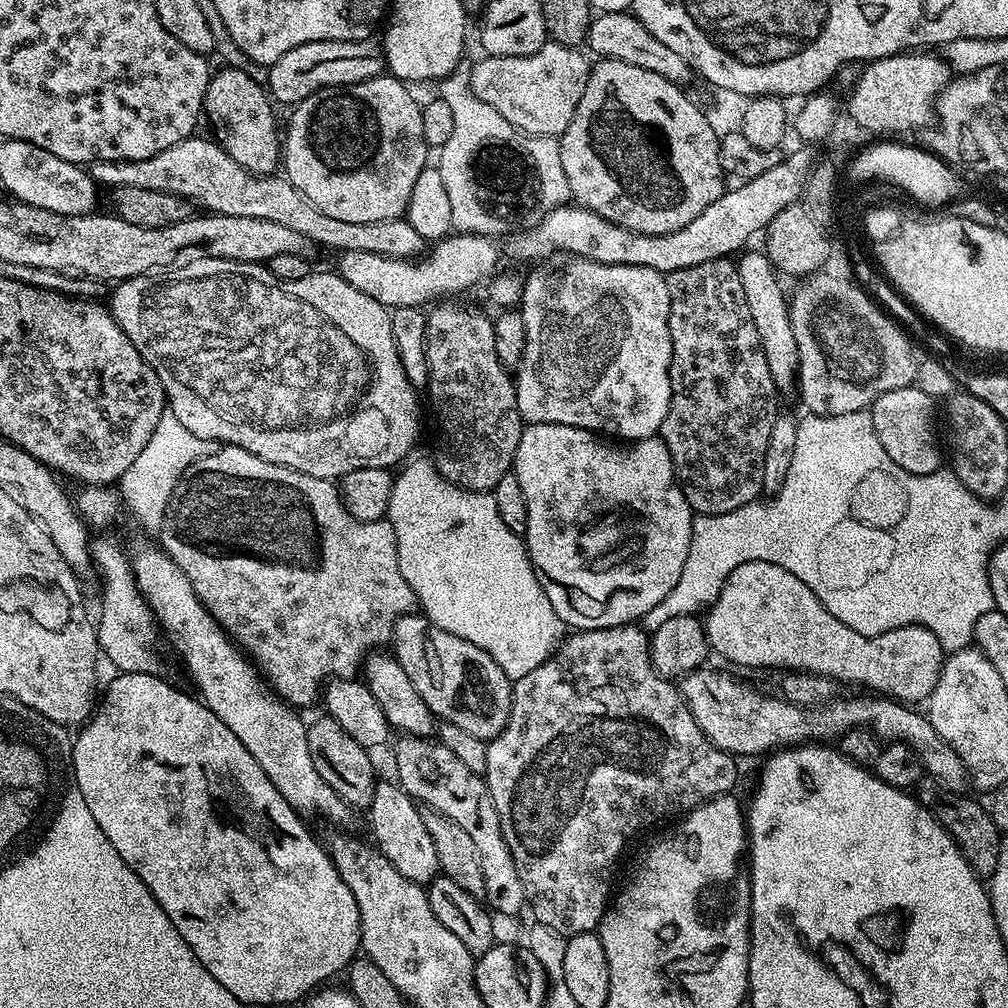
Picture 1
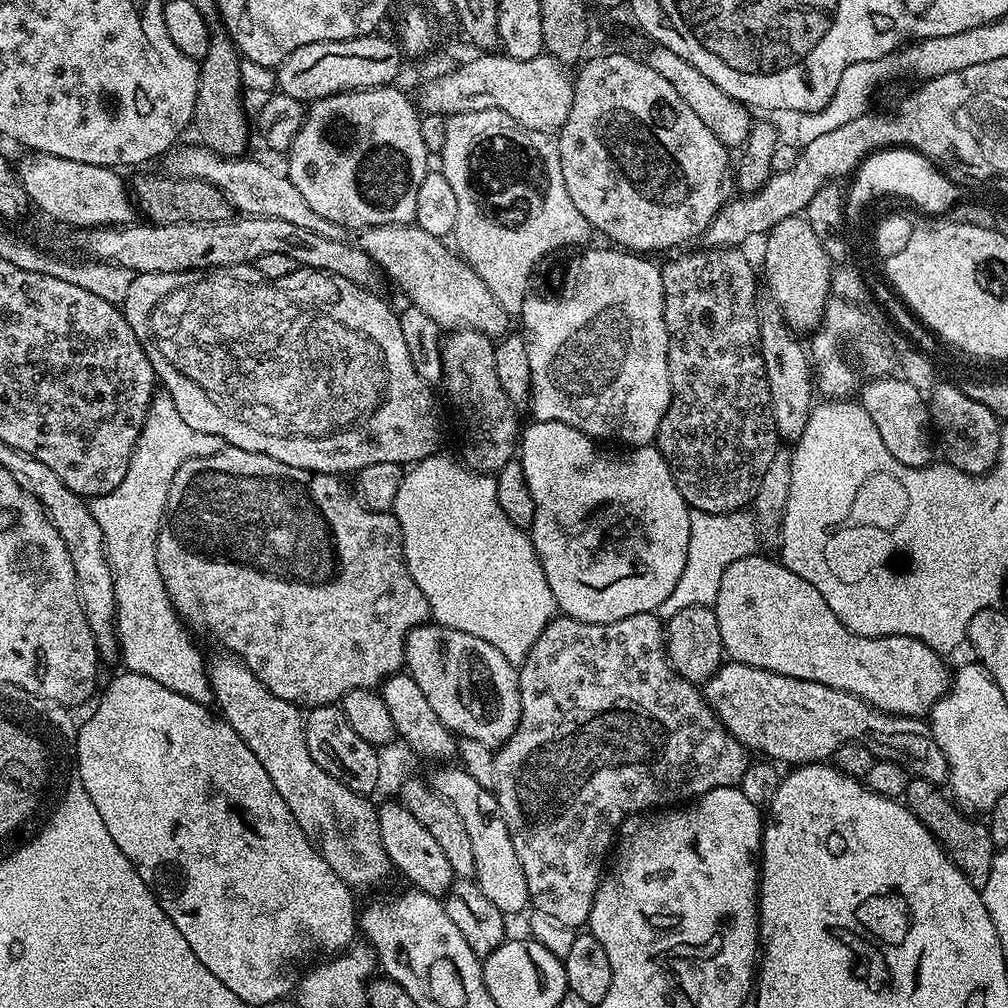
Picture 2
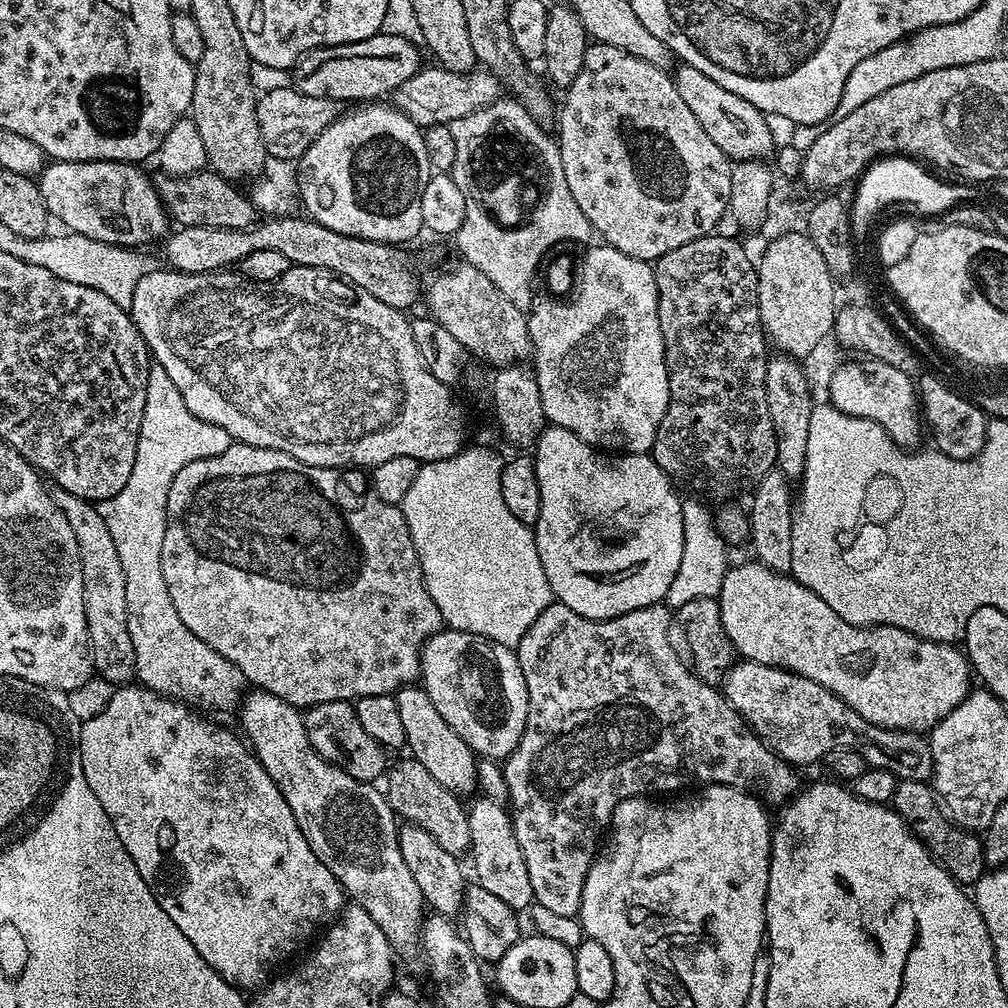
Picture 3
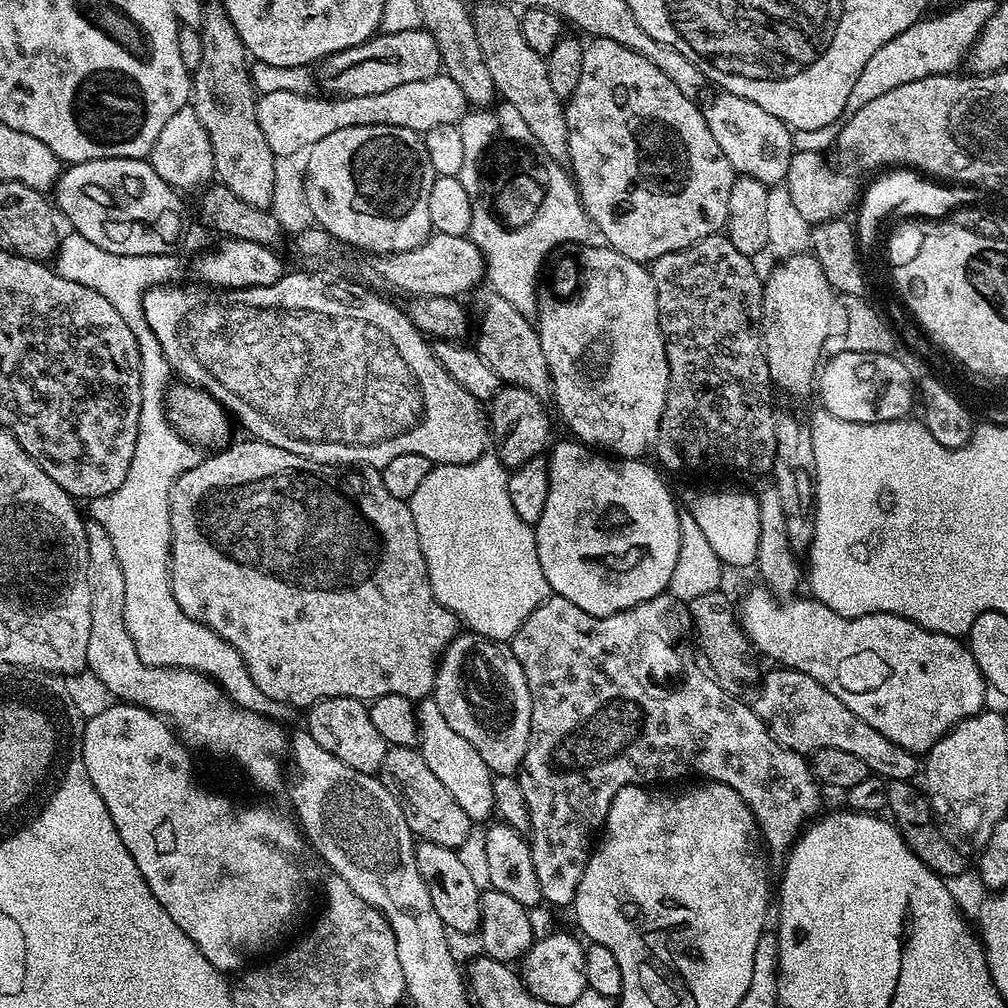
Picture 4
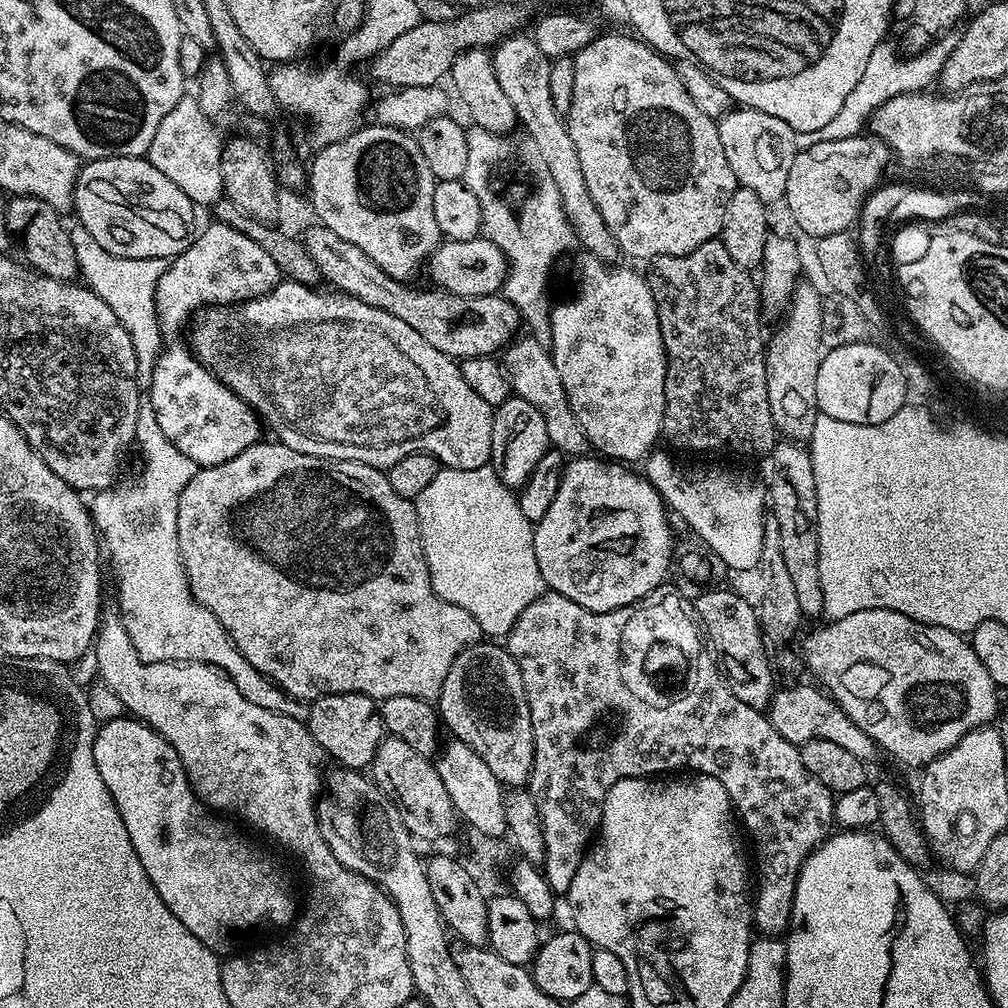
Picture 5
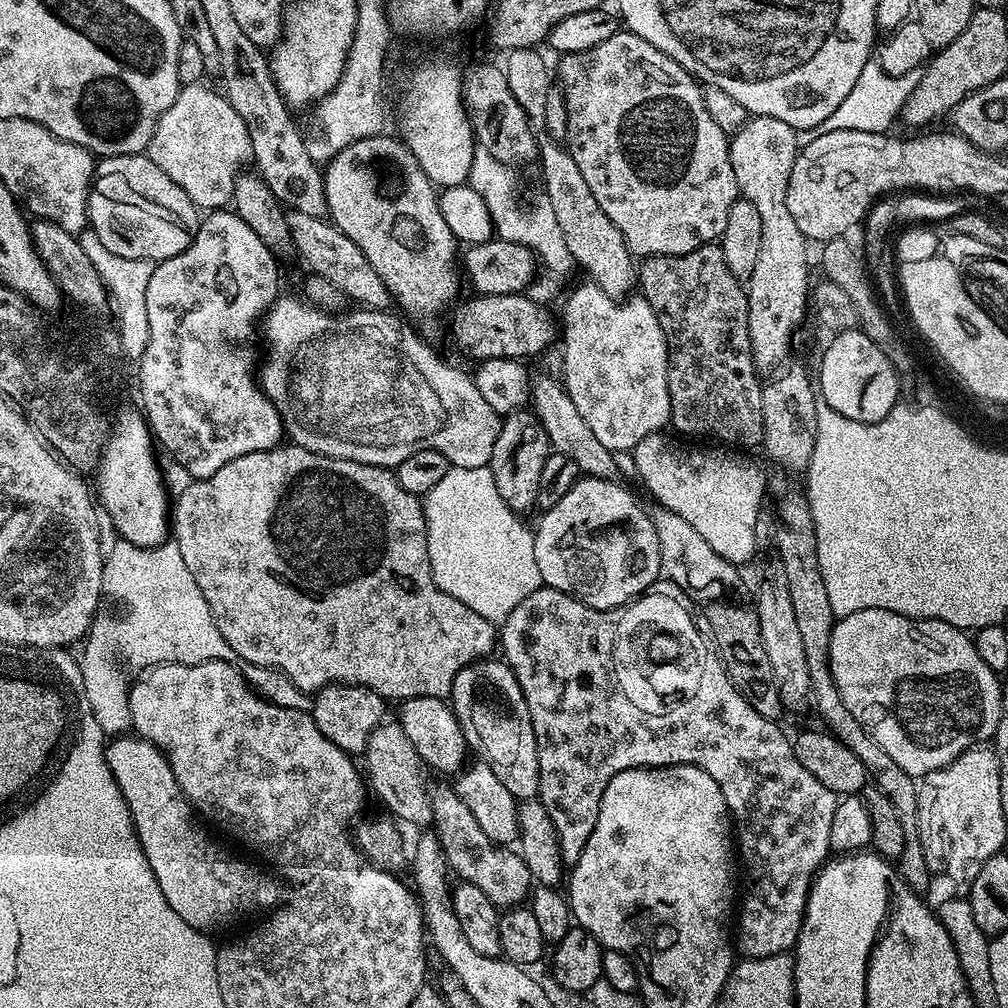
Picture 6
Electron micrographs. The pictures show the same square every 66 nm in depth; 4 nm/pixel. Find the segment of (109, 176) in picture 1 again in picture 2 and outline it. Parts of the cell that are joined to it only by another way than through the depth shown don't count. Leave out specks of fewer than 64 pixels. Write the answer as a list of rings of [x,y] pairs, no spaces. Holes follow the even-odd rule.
[[[203,146],[184,148],[177,156],[169,155],[167,171],[173,177],[182,179],[200,179],[217,188],[227,198],[237,213],[246,216],[265,216],[266,218],[282,218],[293,226],[302,226],[305,230],[314,230],[314,234],[322,234],[322,238],[343,240],[346,229],[342,224],[330,222],[330,218],[322,218],[310,207],[310,202],[302,198],[298,186],[288,180],[287,175],[274,174],[270,166],[264,166],[259,158],[237,158],[220,156]],[[172,156],[172,157],[171,157]],[[387,224],[386,226],[374,226],[362,228],[355,233],[354,243],[371,258],[373,265],[384,270],[392,280],[400,283],[400,288],[412,299],[411,307],[417,312],[426,314],[426,318],[434,318],[434,322],[441,330],[455,330],[457,328],[469,328],[475,332],[483,332],[486,336],[503,338],[509,335],[508,321],[510,315],[499,305],[499,302],[490,292],[490,288],[469,266],[467,261],[457,254],[451,247],[447,248],[445,241],[434,234],[426,234],[420,225],[411,224]]]

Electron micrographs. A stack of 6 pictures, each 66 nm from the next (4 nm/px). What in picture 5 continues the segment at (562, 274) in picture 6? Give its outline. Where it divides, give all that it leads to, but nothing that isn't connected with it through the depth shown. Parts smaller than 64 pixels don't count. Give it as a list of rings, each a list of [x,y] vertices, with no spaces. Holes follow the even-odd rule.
[[[475,126],[466,132],[466,170],[462,177],[465,186],[478,198],[478,206],[482,209],[481,233],[485,240],[494,242],[498,250],[508,259],[509,272],[504,279],[502,295],[504,299],[519,310],[527,331],[538,346],[547,352],[552,351],[552,301],[546,295],[548,280],[554,262],[576,244],[576,232],[562,210],[562,198],[558,194],[558,186],[554,186],[554,178],[550,178],[550,170],[542,154],[538,154],[538,146],[520,134],[501,134]]]

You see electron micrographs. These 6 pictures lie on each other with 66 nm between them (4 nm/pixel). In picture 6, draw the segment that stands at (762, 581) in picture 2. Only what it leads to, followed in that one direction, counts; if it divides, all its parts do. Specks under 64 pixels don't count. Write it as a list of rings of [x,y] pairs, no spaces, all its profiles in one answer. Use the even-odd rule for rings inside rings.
[[[867,608],[858,610],[854,614],[837,619],[836,624],[832,627],[832,637],[830,638],[830,654],[828,655],[828,665],[832,671],[834,682],[838,686],[838,694],[842,694],[842,702],[846,702],[846,710],[858,718],[858,722],[910,774],[913,778],[923,778],[931,774],[934,770],[944,768],[948,764],[961,756],[963,752],[968,751],[977,742],[988,742],[996,735],[996,727],[1001,718],[1000,711],[1000,689],[1002,687],[1001,677],[986,662],[982,662],[982,654],[978,654],[973,637],[963,628],[955,628],[941,620],[911,620],[909,616],[903,616],[890,610],[881,608]]]

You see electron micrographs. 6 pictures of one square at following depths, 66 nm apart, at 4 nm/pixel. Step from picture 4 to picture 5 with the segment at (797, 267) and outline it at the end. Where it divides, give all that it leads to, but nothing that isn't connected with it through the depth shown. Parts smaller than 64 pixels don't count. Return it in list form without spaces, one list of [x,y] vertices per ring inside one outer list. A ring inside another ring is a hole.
[[[797,283],[786,305],[776,333],[766,340],[766,398],[770,402],[770,414],[781,437],[797,442],[811,441],[814,422],[818,415],[818,366],[822,355],[822,314],[824,297],[808,283]]]

